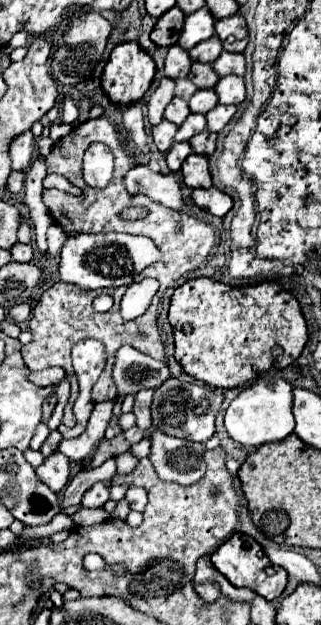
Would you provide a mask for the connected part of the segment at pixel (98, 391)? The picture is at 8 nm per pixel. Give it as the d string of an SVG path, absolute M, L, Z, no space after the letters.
M100 375L98 383L96 383L96 389L92 391L92 399L96 403L100 403L100 401L108 401L108 399L116 401L116 397L118 397L118 391L116 391L116 385L114 385L112 377L102 379L102 375Z

